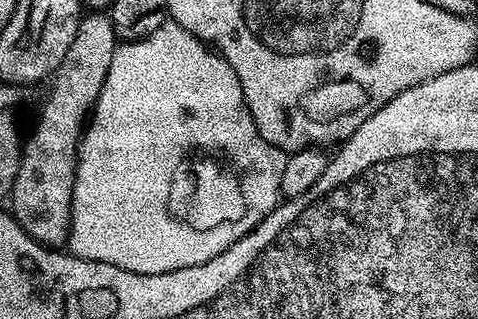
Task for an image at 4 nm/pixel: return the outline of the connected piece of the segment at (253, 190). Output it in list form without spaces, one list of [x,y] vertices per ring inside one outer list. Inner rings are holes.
[[[166,19],[158,29],[151,31],[149,37],[118,44],[111,59],[111,71],[107,71],[103,91],[99,91],[99,99],[93,104],[92,114],[81,135],[81,146],[77,149],[68,252],[88,261],[111,263],[115,267],[123,267],[123,271],[135,271],[139,275],[159,275],[167,271],[179,271],[183,267],[202,265],[246,237],[268,213],[277,208],[282,200],[283,167],[287,167],[286,150],[267,143],[267,139],[259,135],[255,119],[245,102],[239,75],[235,75],[231,63],[227,63],[225,57],[200,41],[191,31],[172,19]]]

